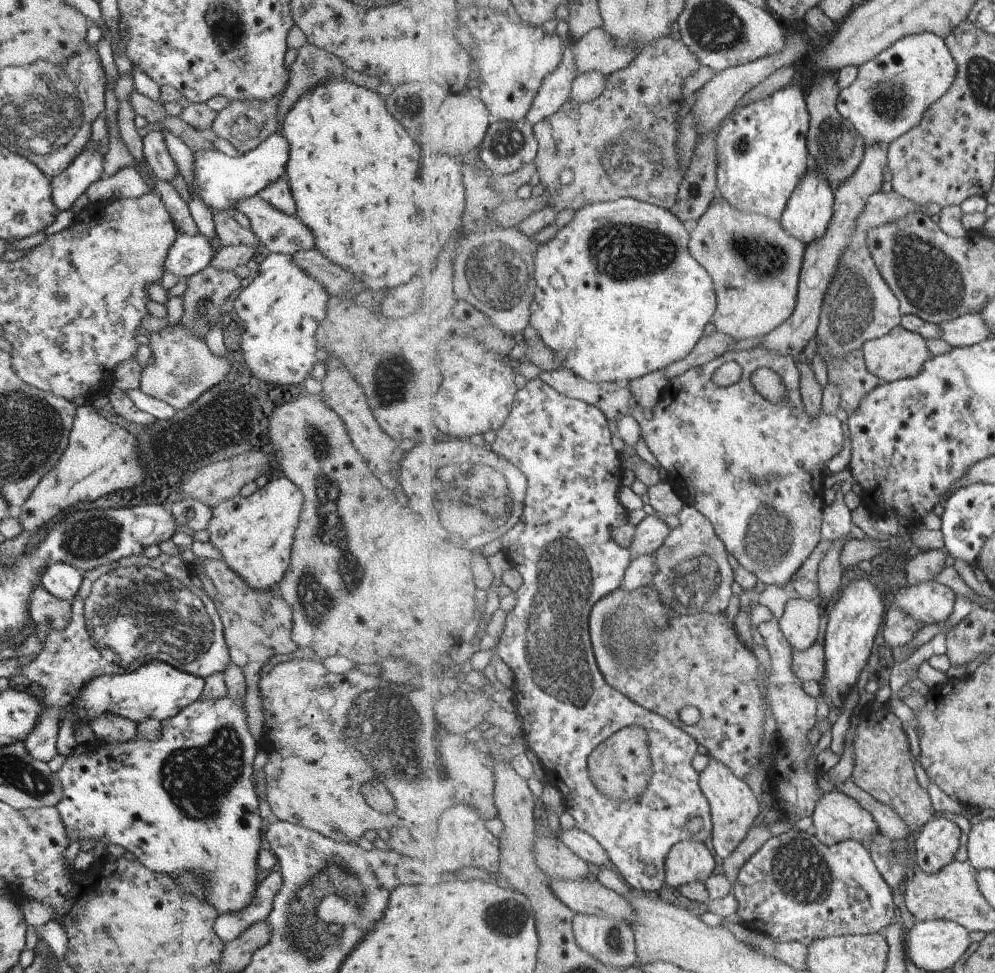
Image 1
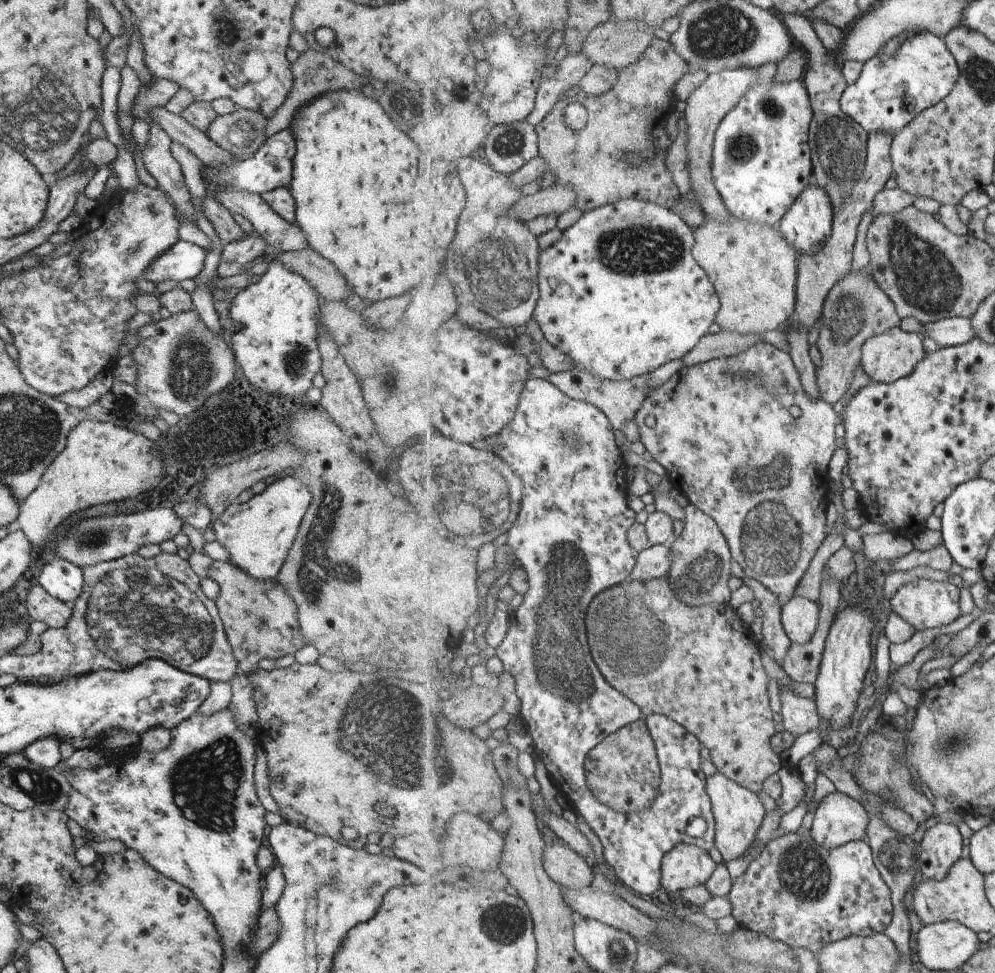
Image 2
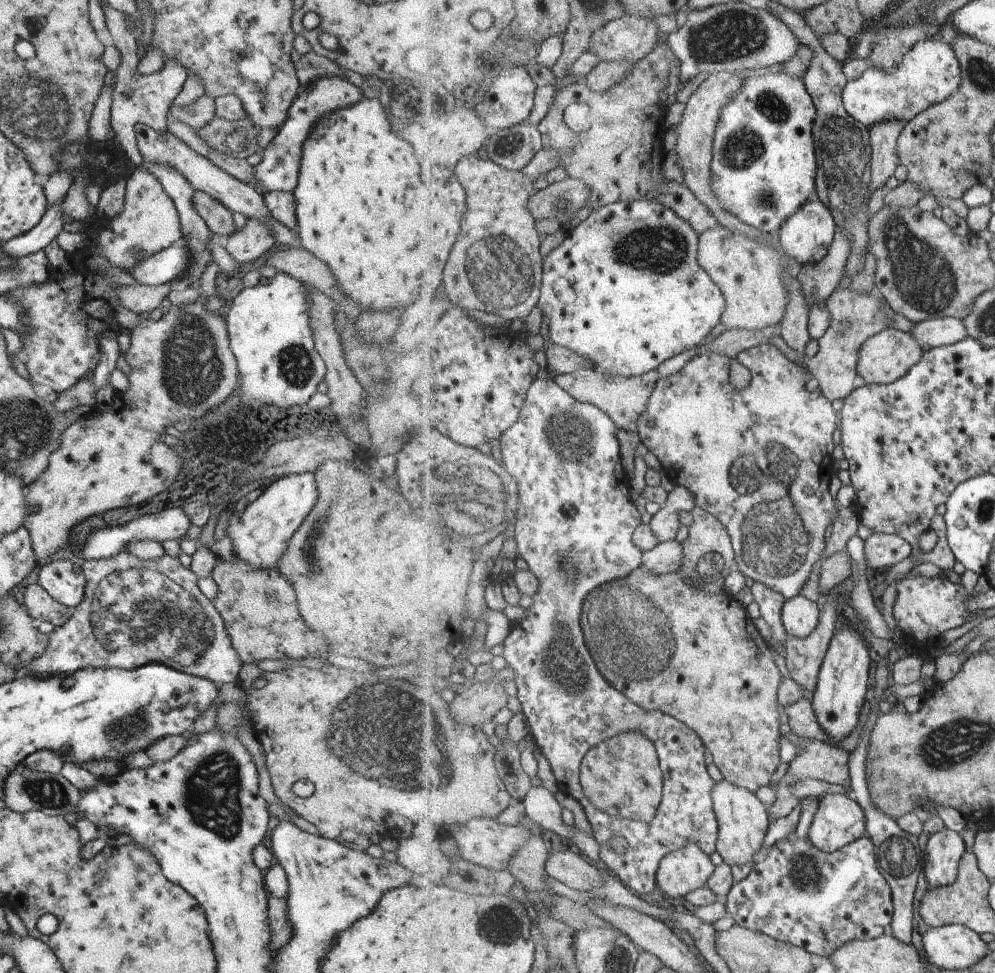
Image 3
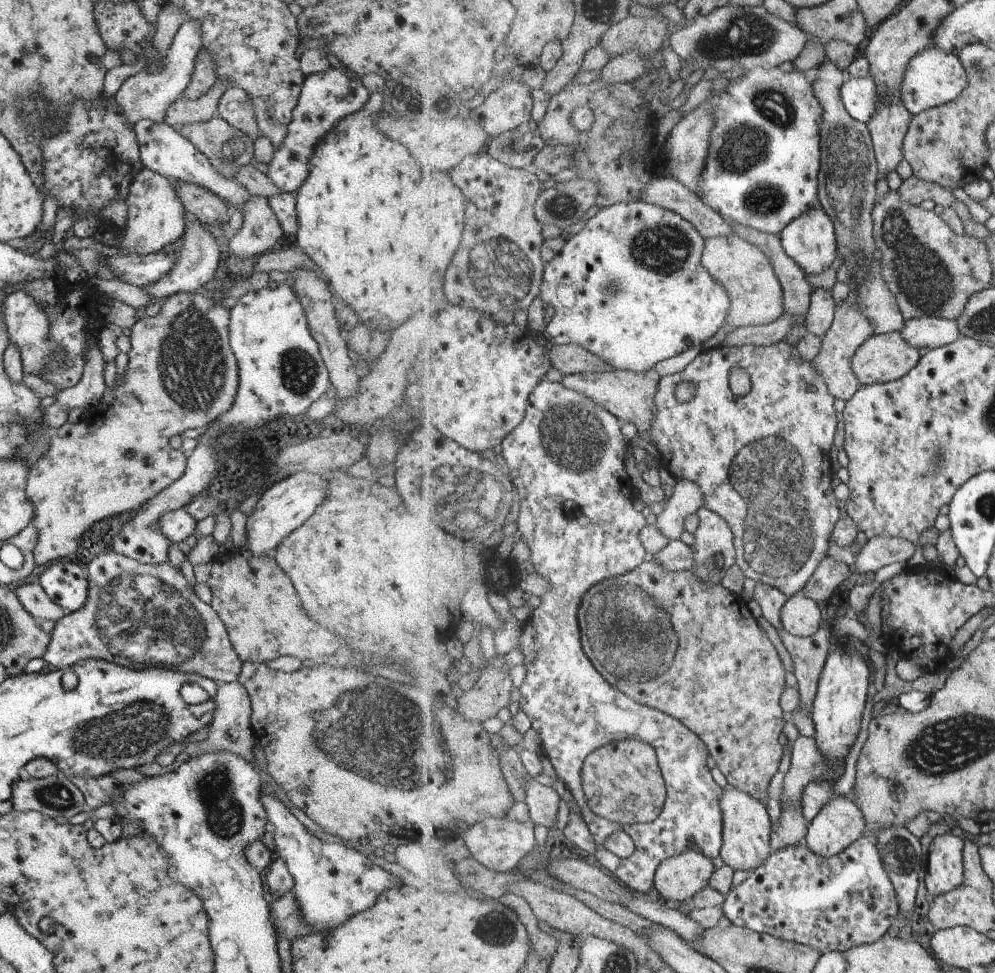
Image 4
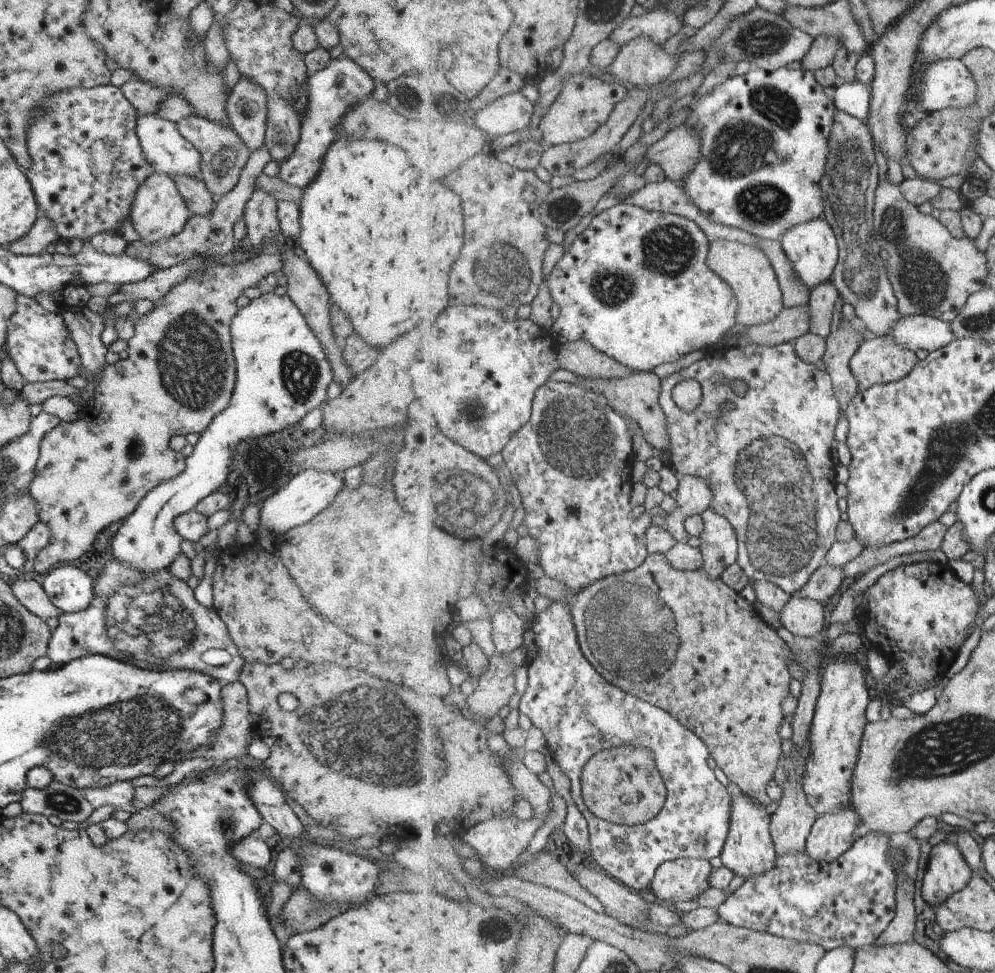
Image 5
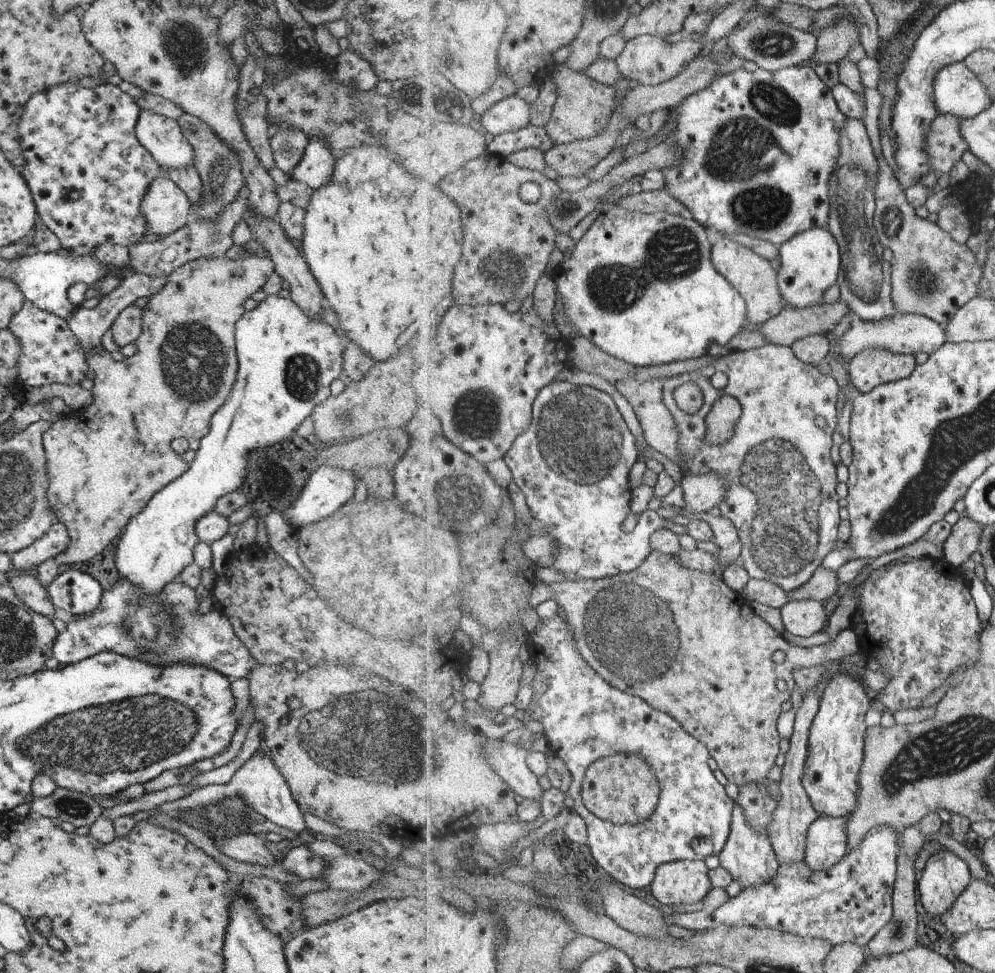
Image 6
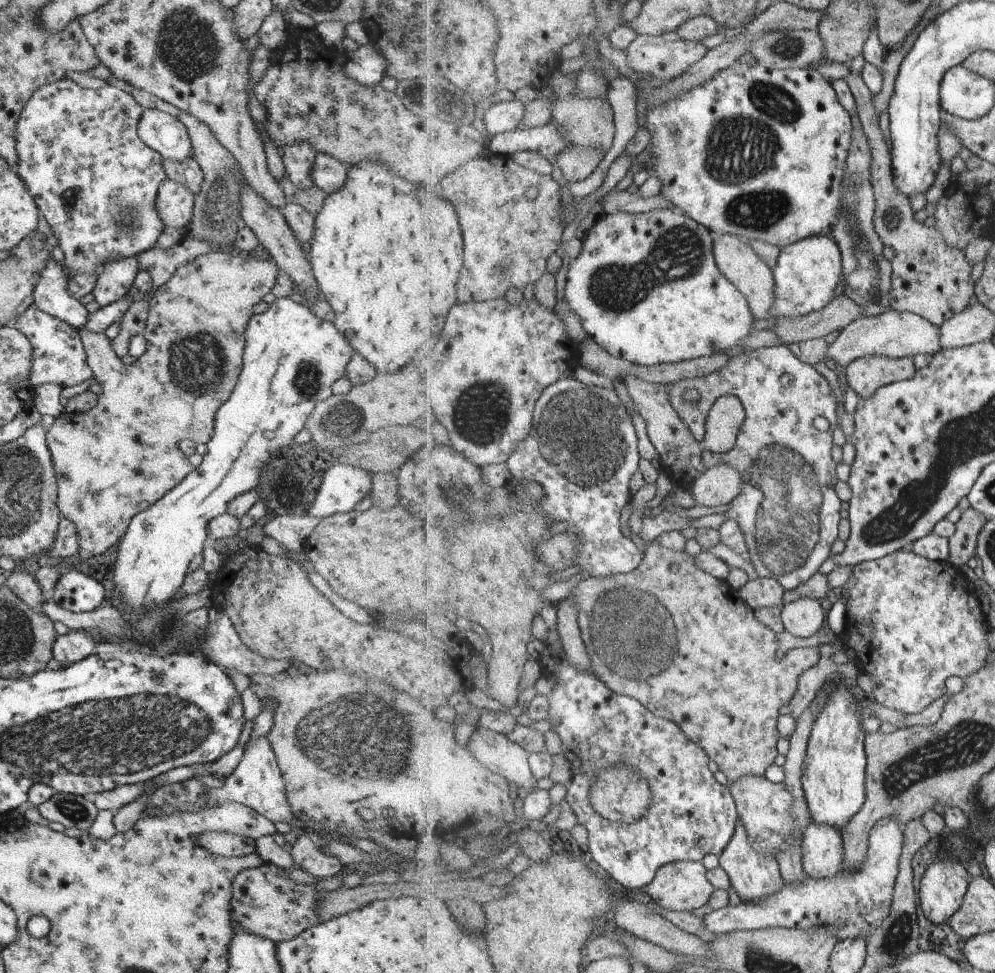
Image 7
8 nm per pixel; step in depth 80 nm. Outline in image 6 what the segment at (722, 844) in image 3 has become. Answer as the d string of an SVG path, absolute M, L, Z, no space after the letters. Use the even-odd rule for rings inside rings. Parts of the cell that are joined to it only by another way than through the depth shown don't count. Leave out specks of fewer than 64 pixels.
M741 805L734 808L734 820L730 839L719 856L720 866L725 867L741 886L741 890L757 888L771 883L778 875L780 862L774 851L770 836L765 831L754 829L746 817L746 812Z

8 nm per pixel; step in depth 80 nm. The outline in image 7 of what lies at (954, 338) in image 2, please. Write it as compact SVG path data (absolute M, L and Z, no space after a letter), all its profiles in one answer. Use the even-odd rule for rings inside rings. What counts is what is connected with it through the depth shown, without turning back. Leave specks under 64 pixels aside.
M891 308L878 315L861 316L846 326L830 344L826 359L831 359L847 369L854 360L866 356L883 355L892 359L913 358L917 354L934 356L941 349L940 327L913 311L901 312Z

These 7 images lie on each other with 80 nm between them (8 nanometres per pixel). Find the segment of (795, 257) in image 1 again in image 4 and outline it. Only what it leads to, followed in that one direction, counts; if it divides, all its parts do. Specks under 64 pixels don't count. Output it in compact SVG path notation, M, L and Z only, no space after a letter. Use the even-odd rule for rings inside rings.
M715 237L706 239L702 263L707 270L727 288L731 297L727 323L737 329L765 326L775 322L784 313L784 290L766 252L749 240Z

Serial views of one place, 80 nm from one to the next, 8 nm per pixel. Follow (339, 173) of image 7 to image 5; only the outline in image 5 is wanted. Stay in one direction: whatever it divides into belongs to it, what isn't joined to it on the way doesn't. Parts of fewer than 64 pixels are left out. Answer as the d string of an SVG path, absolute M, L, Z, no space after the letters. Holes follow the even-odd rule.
M347 55L331 58L329 64L321 70L309 75L306 80L308 86L308 101L304 114L299 119L299 142L292 149L292 153L280 162L279 177L283 182L305 188L316 177L326 149L336 138L336 124L342 114L359 99L367 97L374 89L374 80Z

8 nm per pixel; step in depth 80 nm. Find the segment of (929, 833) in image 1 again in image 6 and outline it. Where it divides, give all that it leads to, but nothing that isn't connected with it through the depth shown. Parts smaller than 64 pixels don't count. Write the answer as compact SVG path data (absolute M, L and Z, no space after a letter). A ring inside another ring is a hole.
M942 848L929 859L918 882L922 910L943 918L973 879L969 864Z

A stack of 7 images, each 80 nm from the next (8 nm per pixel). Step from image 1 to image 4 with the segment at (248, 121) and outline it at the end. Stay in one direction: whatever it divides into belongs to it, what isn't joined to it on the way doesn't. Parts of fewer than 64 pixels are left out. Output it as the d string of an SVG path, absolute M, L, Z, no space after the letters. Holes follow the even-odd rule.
M219 116L209 120L180 125L177 130L223 176L223 164L247 164L252 159L253 141L237 129L231 130Z

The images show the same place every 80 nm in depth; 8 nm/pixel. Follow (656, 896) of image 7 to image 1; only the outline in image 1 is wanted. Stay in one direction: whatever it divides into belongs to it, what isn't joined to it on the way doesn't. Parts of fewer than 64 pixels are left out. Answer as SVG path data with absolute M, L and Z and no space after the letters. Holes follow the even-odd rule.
M697 839L677 843L666 858L666 883L679 888L682 884L705 884L710 876L720 870L720 859Z

